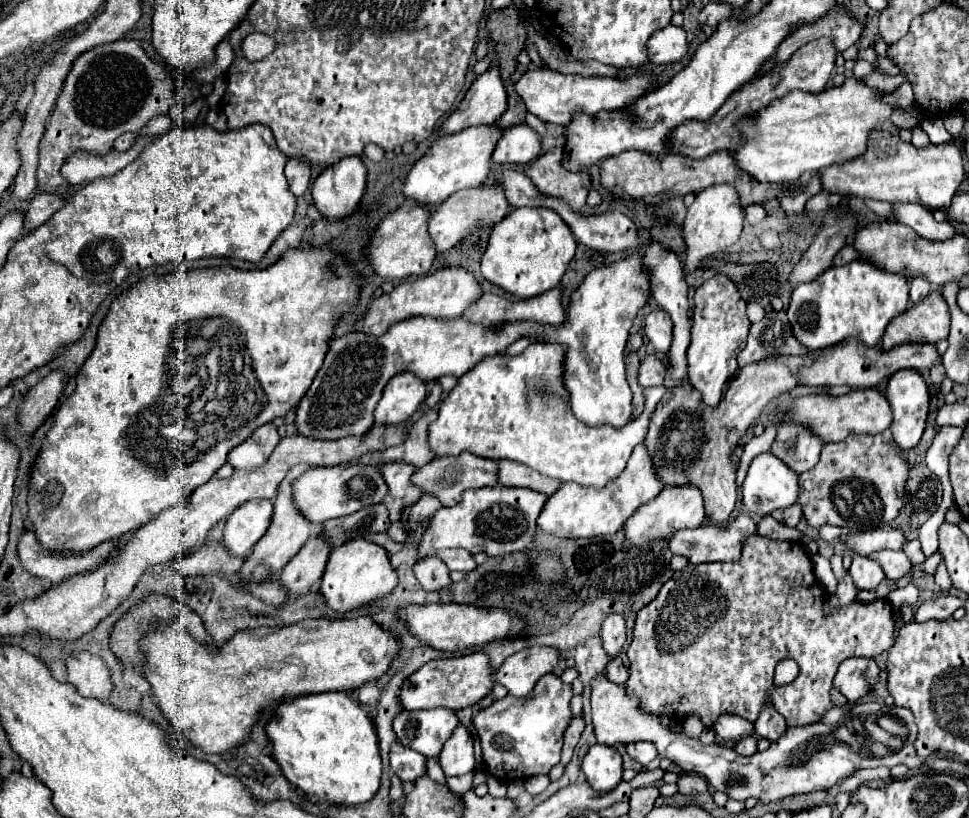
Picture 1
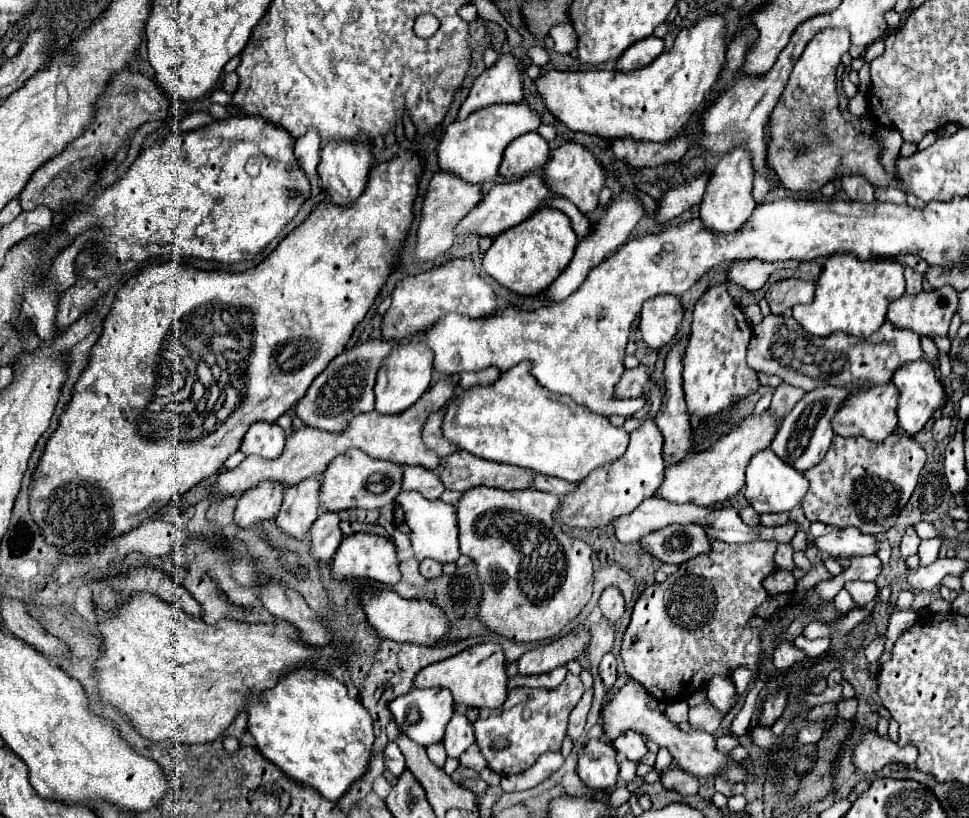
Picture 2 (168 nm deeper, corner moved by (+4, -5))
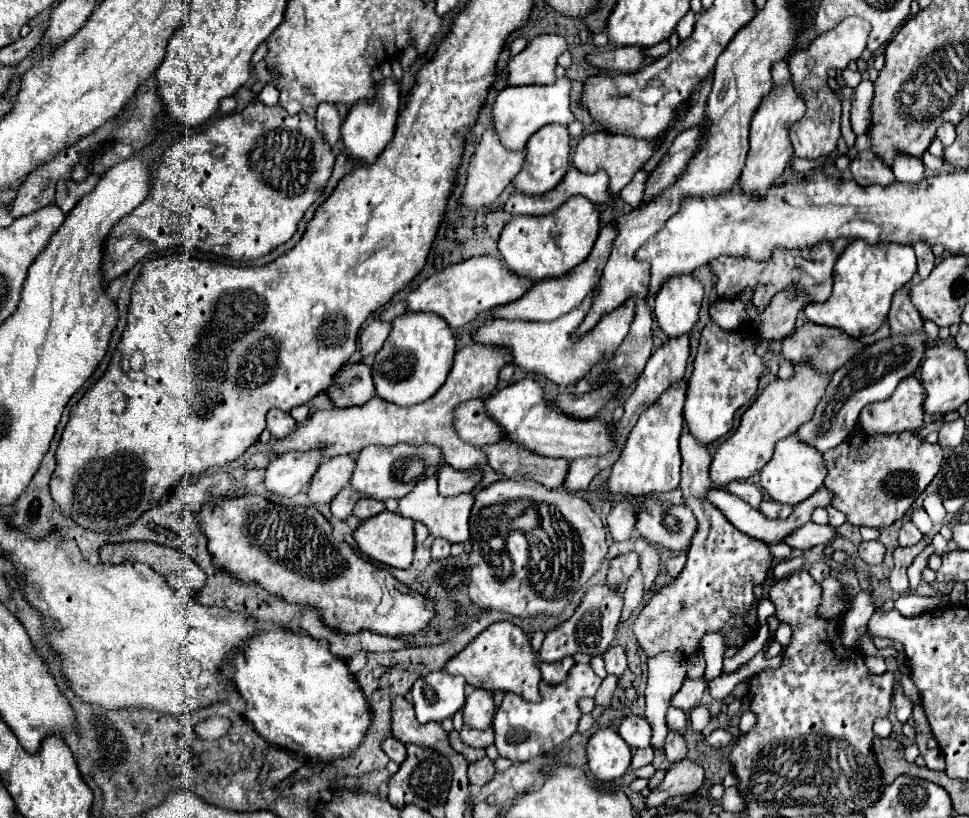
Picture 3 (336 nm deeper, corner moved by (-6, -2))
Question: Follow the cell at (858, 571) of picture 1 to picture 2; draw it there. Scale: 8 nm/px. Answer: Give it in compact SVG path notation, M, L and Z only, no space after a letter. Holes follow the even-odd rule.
M857 557L851 559L849 569L843 573L845 581L877 581L881 575L879 557Z

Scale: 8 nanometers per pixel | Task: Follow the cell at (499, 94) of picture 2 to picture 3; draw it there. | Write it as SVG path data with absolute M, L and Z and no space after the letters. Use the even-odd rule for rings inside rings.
M555 34L533 38L527 48L509 62L509 86L555 84L557 58L567 50L567 40Z

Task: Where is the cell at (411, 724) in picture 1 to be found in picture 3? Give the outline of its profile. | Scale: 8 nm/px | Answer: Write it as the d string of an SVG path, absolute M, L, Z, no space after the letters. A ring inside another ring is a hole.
M437 670L413 684L411 698L419 722L441 722L465 704L465 680Z

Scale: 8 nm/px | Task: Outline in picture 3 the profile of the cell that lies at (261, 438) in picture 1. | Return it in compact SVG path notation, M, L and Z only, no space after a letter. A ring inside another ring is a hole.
M279 408L269 410L269 414L267 414L267 430L271 432L273 438L285 438L291 432L295 432L295 428L297 428L297 422L293 420L293 416L289 412L279 410Z

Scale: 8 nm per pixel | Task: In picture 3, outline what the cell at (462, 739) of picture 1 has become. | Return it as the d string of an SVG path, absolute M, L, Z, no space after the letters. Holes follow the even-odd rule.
M475 688L465 702L465 722L477 730L485 730L491 726L495 712L493 692L485 688Z

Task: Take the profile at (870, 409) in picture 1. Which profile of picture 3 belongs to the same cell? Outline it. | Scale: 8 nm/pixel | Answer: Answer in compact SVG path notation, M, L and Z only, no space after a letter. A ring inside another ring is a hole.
M909 376L899 382L891 398L863 408L859 416L861 430L865 434L893 434L903 430L915 432L925 422L923 400L925 392L921 382L915 376Z

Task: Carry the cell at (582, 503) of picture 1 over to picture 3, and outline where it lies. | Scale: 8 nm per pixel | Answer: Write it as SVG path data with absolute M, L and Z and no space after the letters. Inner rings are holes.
M677 380L671 388L667 388L655 404L645 408L633 426L627 444L613 464L607 488L611 492L627 492L633 496L647 496L653 492L671 492L679 488L679 468L681 468L681 452L679 438L683 430L683 404L687 398L687 380Z

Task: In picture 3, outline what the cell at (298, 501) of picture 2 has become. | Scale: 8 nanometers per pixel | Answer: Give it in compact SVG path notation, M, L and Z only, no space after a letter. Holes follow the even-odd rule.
M341 454L333 460L325 460L307 488L311 502L321 504L323 500L333 500L339 494L339 490L349 484L353 470L355 454Z

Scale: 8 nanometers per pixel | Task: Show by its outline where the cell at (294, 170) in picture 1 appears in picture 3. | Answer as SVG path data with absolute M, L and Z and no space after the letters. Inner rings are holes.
M321 102L317 108L317 128L319 132L323 132L325 140L335 146L339 142L341 136L341 124L343 124L343 116L339 114L337 104L329 104L329 102Z

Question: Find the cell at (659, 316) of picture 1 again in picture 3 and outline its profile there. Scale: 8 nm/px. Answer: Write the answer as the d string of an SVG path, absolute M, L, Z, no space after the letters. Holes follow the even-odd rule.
M671 276L655 298L655 318L667 336L687 334L697 322L703 300L703 284L693 276Z

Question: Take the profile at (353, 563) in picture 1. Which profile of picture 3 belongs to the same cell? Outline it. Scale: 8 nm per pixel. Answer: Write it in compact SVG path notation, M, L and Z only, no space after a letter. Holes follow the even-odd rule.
M383 510L377 516L371 516L369 520L363 520L359 524L359 528L353 532L353 536L357 540L359 550L365 556L369 556L377 562L383 562L387 566L393 566L393 568L409 568L411 562L413 562L413 548L415 548L413 524L415 522L411 518L405 518L397 512Z

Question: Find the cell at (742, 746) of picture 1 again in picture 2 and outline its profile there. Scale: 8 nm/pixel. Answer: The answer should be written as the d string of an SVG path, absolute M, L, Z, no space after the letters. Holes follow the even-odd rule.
M723 735L723 737L717 739L717 749L725 755L729 755L735 747L739 747L739 741L733 735Z

